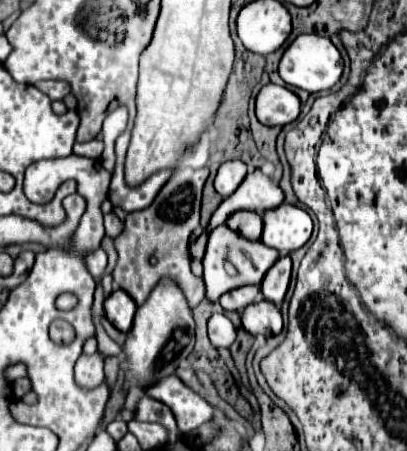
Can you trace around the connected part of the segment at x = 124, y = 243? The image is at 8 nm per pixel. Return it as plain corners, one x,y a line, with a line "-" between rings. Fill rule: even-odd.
183,166
173,172
169,182
145,210
127,214
122,233
114,239
118,260
113,270
113,282
119,288
123,288
135,300
137,306
141,306
147,300
149,292
163,276
171,276
181,286
191,308
195,308
203,300
205,296
203,278
191,272
187,258
187,244
191,232
199,226
201,190
207,176
209,168
195,170
-
151,256
157,258
155,266
149,264

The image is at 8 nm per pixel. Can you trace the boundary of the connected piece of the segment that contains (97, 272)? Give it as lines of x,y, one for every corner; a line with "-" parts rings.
99,246
97,250
91,250
85,256
85,266
87,270
93,274
93,278
99,278
107,266
107,252
103,250
103,246

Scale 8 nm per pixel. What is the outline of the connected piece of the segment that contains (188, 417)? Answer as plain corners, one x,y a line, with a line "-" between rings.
175,374
165,378
165,382
157,382
157,386
149,386
146,392
147,396
171,408
177,420
177,428
183,432
197,430
213,416
213,406
197,392
187,388

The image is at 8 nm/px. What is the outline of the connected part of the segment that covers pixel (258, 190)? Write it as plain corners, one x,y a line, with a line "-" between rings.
255,168
245,176
245,182
241,182
235,194
225,198
223,204
215,210
209,228
223,224
237,210
253,210
257,214
263,214
269,208
277,208
281,202
283,202
283,190
259,168

